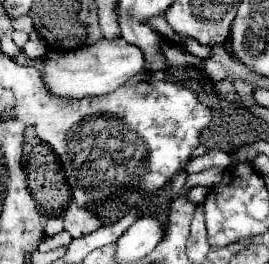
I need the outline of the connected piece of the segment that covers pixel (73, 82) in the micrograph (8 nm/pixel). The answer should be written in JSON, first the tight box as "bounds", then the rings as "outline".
{"bounds":[42,38,144,98],"outline":[[[100,38],[90,46],[80,46],[76,50],[48,50],[46,68],[42,70],[44,88],[56,98],[86,98],[86,96],[104,96],[132,76],[144,72],[144,54],[134,44],[128,44],[124,38],[106,40]]]}

